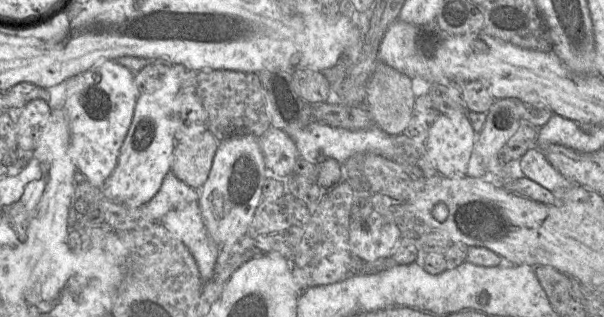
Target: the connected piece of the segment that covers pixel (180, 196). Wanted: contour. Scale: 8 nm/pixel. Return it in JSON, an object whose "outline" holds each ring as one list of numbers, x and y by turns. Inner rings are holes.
{"outline":[[169,172,156,195,144,205,145,214,157,223,161,223,175,237,181,240,194,257,200,278,204,282,214,278,214,269,220,246,208,233,199,206,199,192,179,180]]}

